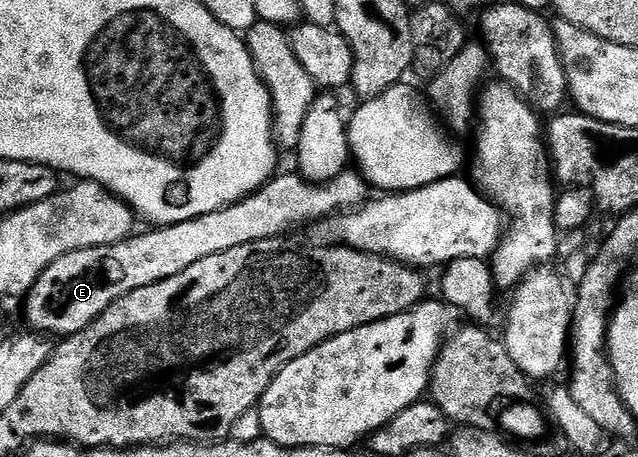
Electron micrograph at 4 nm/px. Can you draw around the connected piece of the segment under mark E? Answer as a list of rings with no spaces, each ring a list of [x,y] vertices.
[[[348,169],[341,172],[337,177],[333,177],[333,181],[328,183],[311,183],[304,179],[298,173],[292,175],[276,174],[265,184],[261,190],[255,191],[251,195],[246,195],[241,201],[237,201],[228,207],[217,209],[213,213],[205,213],[196,219],[189,221],[181,221],[174,223],[171,227],[156,226],[154,229],[147,229],[144,235],[140,233],[132,234],[131,238],[114,243],[113,245],[105,245],[104,247],[90,247],[89,249],[77,249],[73,253],[65,253],[65,257],[57,257],[57,261],[53,261],[49,265],[49,269],[45,269],[45,273],[41,273],[41,277],[37,277],[37,285],[33,285],[33,289],[25,296],[25,303],[27,303],[27,323],[32,332],[42,333],[44,336],[52,337],[51,335],[59,335],[55,337],[66,337],[68,335],[76,335],[81,333],[81,329],[88,327],[93,321],[97,321],[97,317],[101,317],[101,313],[105,313],[105,309],[109,309],[109,305],[113,305],[113,301],[121,301],[121,297],[125,297],[129,293],[133,293],[133,289],[141,289],[145,285],[153,285],[157,281],[165,281],[169,277],[177,277],[177,273],[185,273],[185,269],[189,269],[189,265],[197,265],[197,261],[205,261],[205,257],[213,257],[213,253],[225,253],[225,249],[237,249],[237,245],[249,245],[253,241],[261,241],[262,239],[273,239],[276,237],[283,237],[288,234],[290,227],[295,227],[298,223],[311,223],[322,221],[330,216],[340,214],[344,211],[354,211],[356,207],[362,207],[364,203],[368,202],[369,184],[358,170]]]

